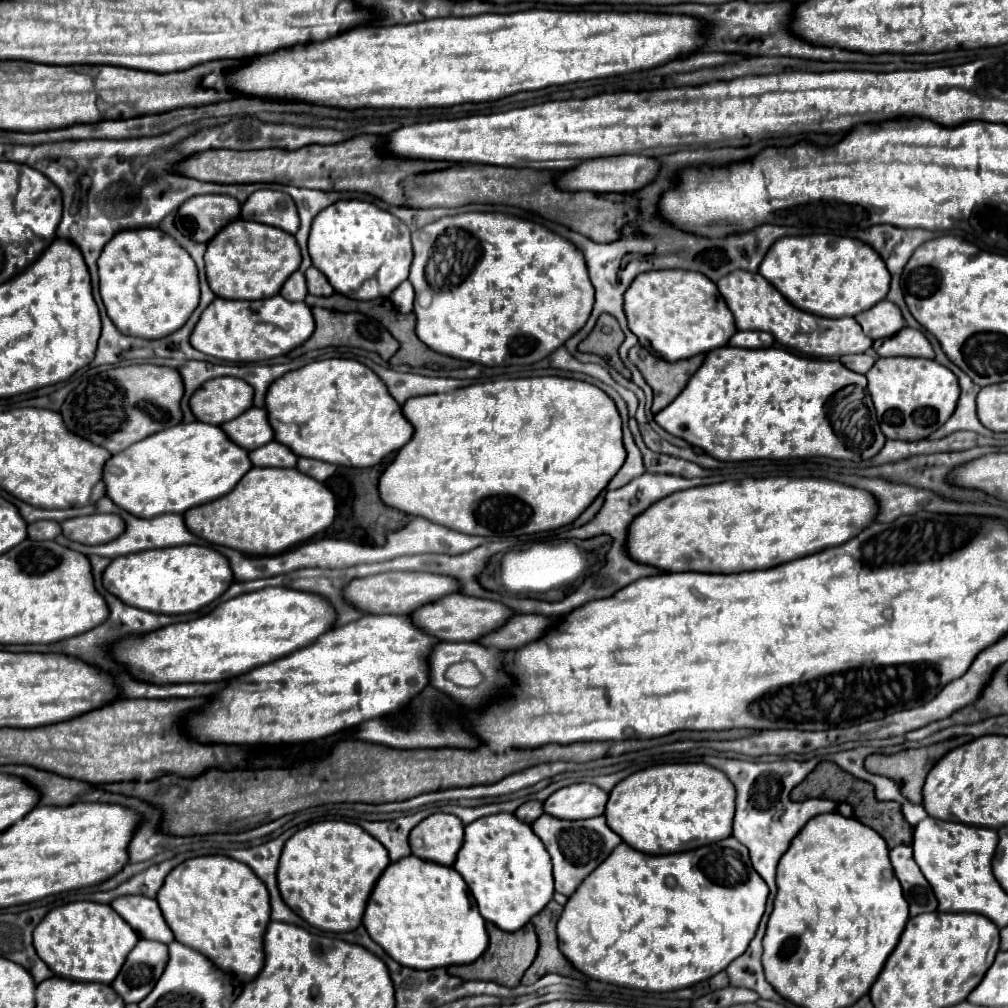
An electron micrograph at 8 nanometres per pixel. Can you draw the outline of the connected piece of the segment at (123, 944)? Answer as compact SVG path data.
M70 902L50 910L34 930L34 948L48 968L62 978L76 982L112 984L124 958L140 938L108 904Z

